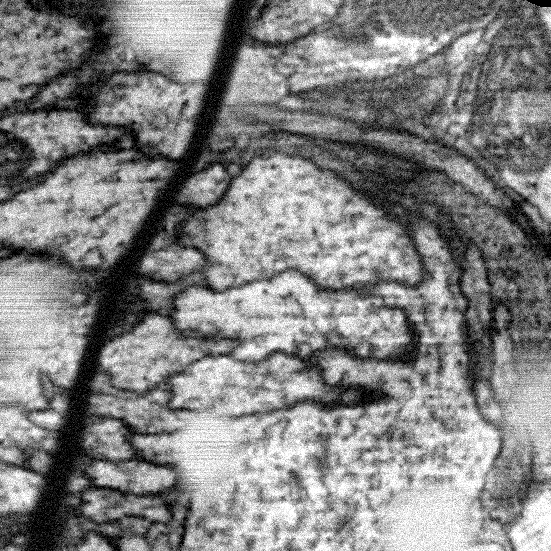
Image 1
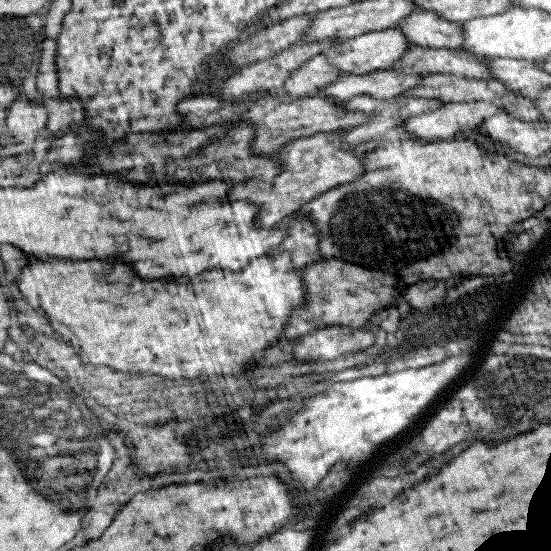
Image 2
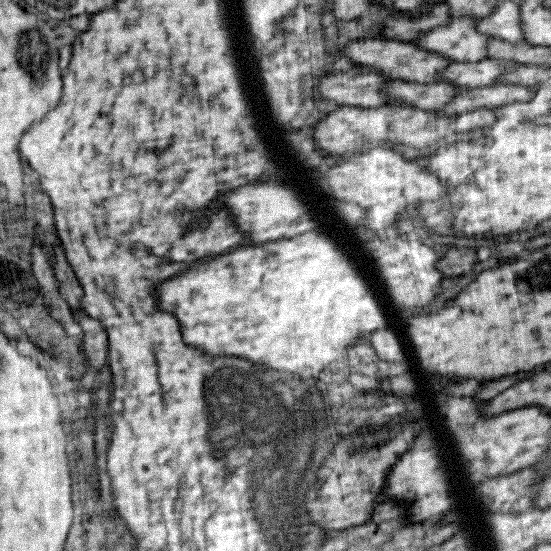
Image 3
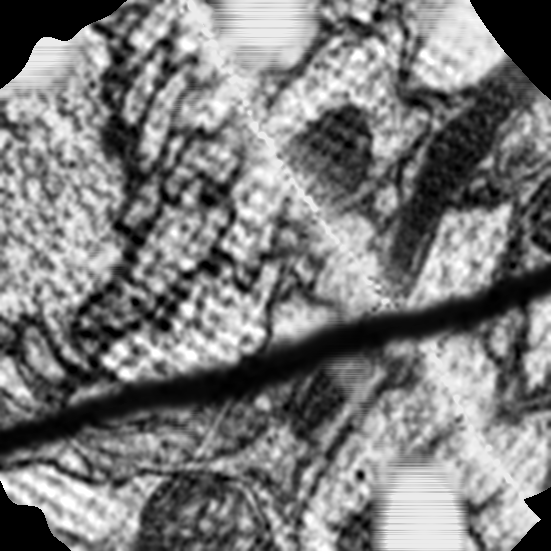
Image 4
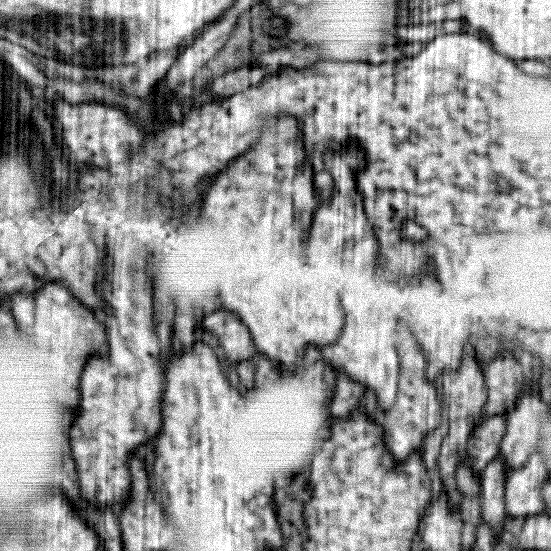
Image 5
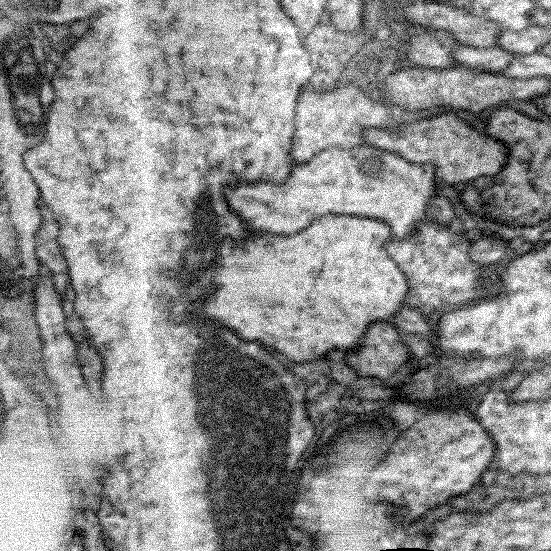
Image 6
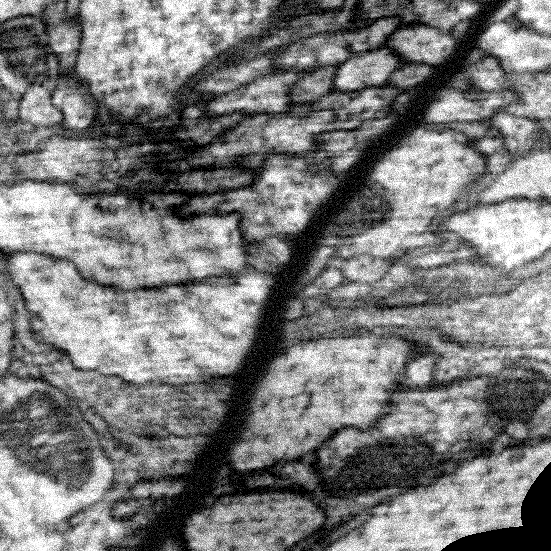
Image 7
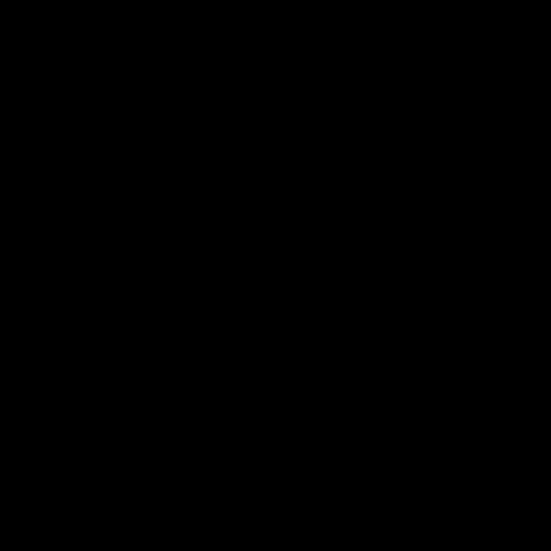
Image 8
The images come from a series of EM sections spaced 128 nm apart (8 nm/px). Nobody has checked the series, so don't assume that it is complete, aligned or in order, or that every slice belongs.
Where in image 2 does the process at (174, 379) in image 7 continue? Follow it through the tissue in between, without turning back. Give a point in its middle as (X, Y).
(187, 328)

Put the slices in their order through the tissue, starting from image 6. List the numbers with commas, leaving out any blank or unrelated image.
6, 3, 5, 1, 4, 2, 7

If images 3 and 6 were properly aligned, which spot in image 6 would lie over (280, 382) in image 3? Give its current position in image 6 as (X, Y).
(273, 365)

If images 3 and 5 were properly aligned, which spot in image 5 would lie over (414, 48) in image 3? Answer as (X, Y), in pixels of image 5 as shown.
(528, 470)

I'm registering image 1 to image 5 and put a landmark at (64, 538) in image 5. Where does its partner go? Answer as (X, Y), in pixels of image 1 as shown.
(10, 60)

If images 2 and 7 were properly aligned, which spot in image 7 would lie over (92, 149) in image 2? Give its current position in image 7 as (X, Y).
(102, 155)

